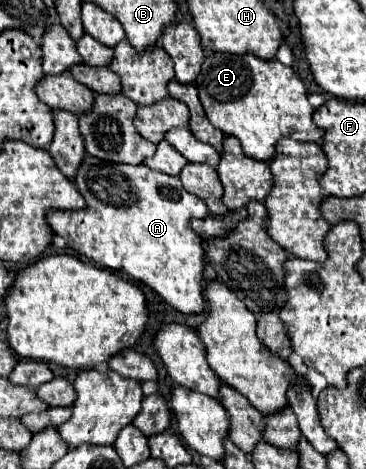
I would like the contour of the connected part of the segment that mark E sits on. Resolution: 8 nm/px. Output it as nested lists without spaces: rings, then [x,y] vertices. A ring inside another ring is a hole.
[[[224,54],[208,56],[196,78],[196,90],[212,126],[224,134],[234,134],[244,152],[256,160],[270,160],[280,138],[288,136],[300,142],[320,142],[324,130],[314,120],[314,108],[308,102],[308,90],[296,72],[278,60],[266,62],[254,54]]]

